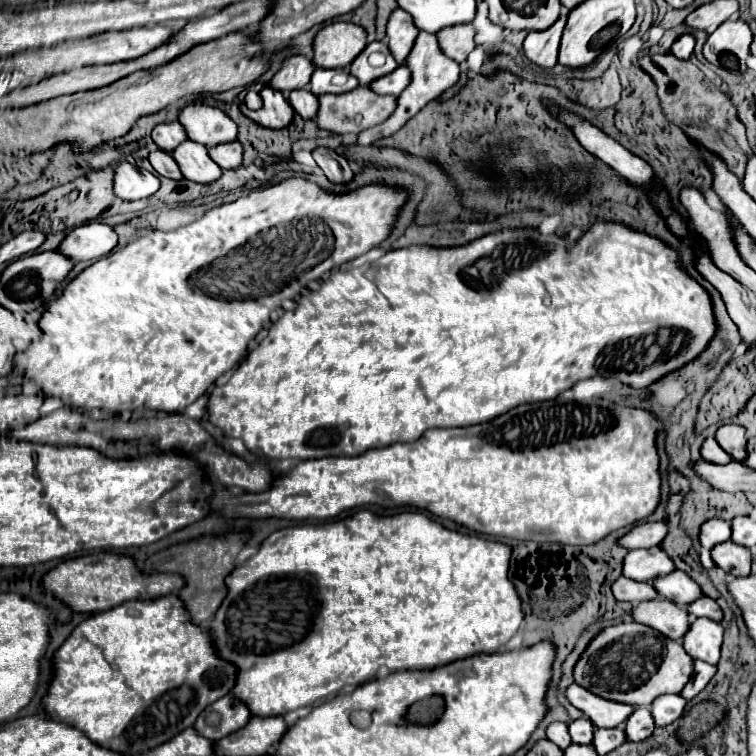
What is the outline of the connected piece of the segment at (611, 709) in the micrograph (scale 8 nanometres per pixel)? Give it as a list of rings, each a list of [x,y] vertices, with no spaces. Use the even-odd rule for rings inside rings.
[[[570,684],[564,690],[566,700],[582,710],[596,728],[616,728],[626,722],[626,718],[634,712],[628,704],[610,704],[610,700],[592,696],[588,690],[580,688],[578,684]]]

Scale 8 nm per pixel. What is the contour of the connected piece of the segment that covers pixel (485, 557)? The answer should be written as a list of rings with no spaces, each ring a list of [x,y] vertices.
[[[358,510],[338,522],[288,526],[270,534],[260,544],[258,552],[250,556],[242,566],[236,566],[234,572],[230,572],[230,578],[226,578],[226,600],[222,600],[218,614],[214,614],[214,620],[210,622],[208,630],[212,634],[218,658],[236,666],[236,684],[232,696],[242,700],[252,710],[252,716],[282,716],[296,708],[312,706],[316,700],[326,698],[328,694],[336,694],[348,684],[358,686],[366,680],[372,680],[378,674],[380,666],[386,666],[390,672],[432,670],[456,660],[470,658],[474,654],[498,652],[518,632],[524,620],[520,612],[520,598],[514,586],[508,582],[508,562],[508,546],[446,530],[440,524],[428,520],[424,514],[402,512],[396,516],[380,518],[368,510]]]

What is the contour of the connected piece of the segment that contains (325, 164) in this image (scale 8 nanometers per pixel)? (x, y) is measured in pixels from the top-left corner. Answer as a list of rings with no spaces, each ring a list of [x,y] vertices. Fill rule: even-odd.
[[[316,148],[314,152],[314,160],[316,164],[322,168],[322,172],[326,174],[326,178],[334,184],[346,184],[352,180],[352,170],[348,166],[348,162],[334,154],[334,150],[328,150],[328,148]]]

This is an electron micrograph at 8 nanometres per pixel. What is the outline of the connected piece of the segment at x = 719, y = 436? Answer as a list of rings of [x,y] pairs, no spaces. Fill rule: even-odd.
[[[720,426],[716,430],[716,442],[722,446],[722,450],[726,450],[732,456],[732,460],[742,462],[746,458],[746,438],[742,426]]]

